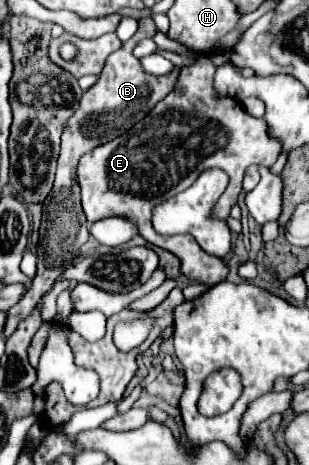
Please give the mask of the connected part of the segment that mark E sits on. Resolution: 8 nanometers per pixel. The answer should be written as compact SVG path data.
M200 56L190 66L180 68L174 90L162 98L162 102L158 102L146 118L134 124L126 134L84 154L78 164L81 205L90 224L110 216L128 218L136 224L142 238L180 258L184 276L200 280L208 286L226 280L228 266L206 254L190 234L158 234L152 228L152 208L162 196L170 198L186 190L204 170L220 168L228 172L230 178L226 192L218 198L216 206L218 218L224 220L238 200L246 168L250 164L264 164L264 160L274 164L280 154L280 144L268 138L266 122L262 118L252 118L232 98L214 98L214 70L216 66L208 56Z

